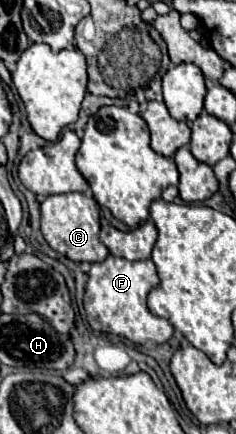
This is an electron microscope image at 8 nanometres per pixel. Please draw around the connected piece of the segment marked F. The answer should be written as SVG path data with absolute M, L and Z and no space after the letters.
M109 255L101 263L93 263L89 271L89 281L85 289L85 313L93 331L111 333L125 337L137 345L153 341L157 345L167 343L173 337L173 327L167 319L155 317L147 309L147 295L151 289L159 287L159 275L151 259L147 261L127 261Z

